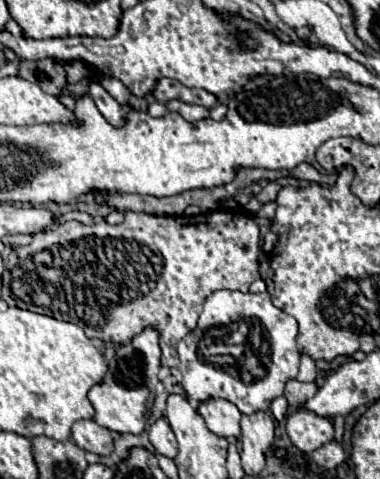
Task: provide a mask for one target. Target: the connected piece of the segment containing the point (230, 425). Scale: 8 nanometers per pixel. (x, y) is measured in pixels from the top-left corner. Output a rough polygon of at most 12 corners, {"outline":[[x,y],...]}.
{"outline":[[227,399],[199,403],[207,429],[239,437],[241,411]]}

